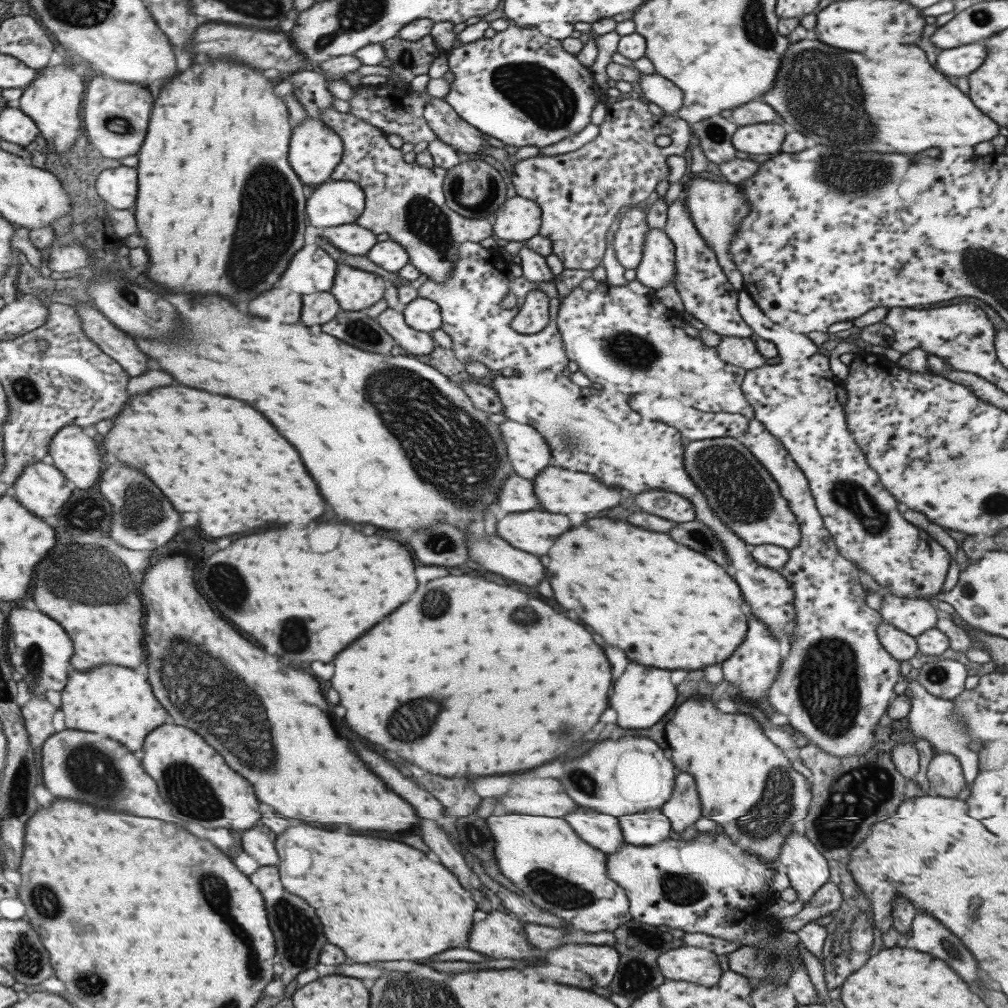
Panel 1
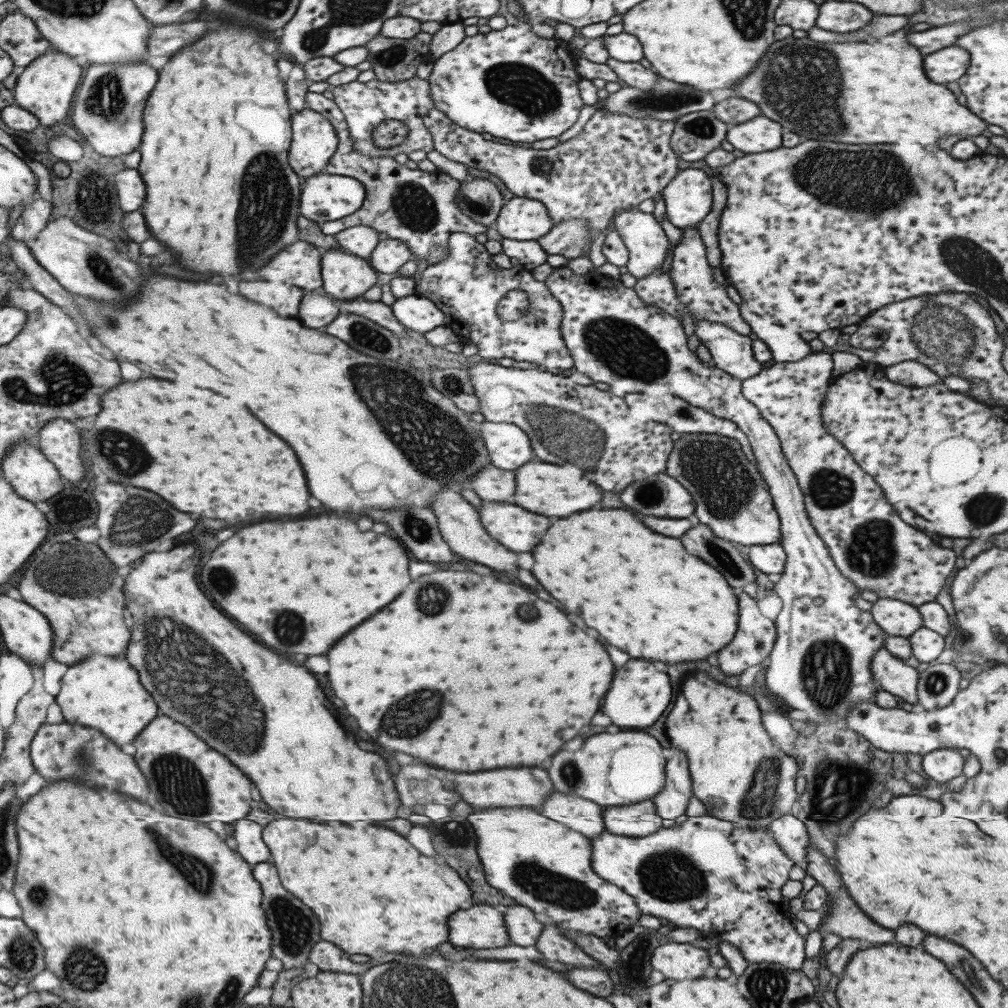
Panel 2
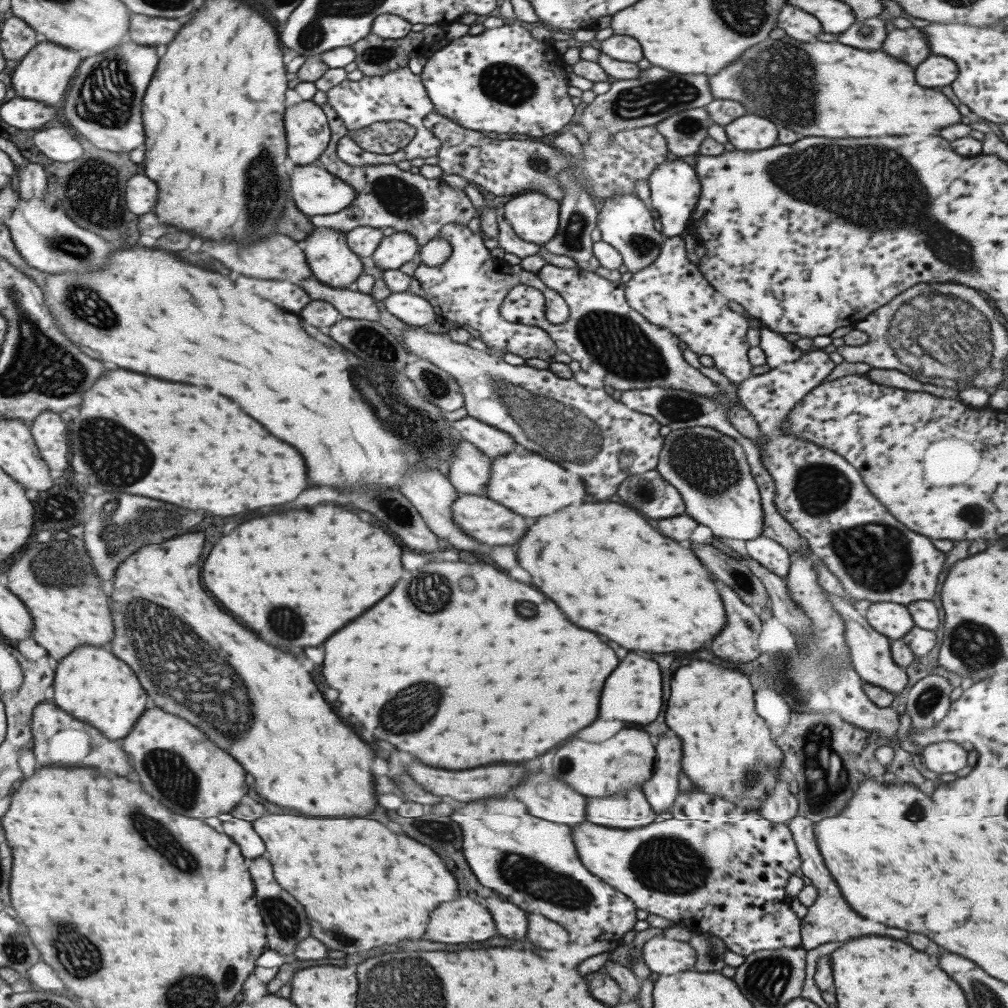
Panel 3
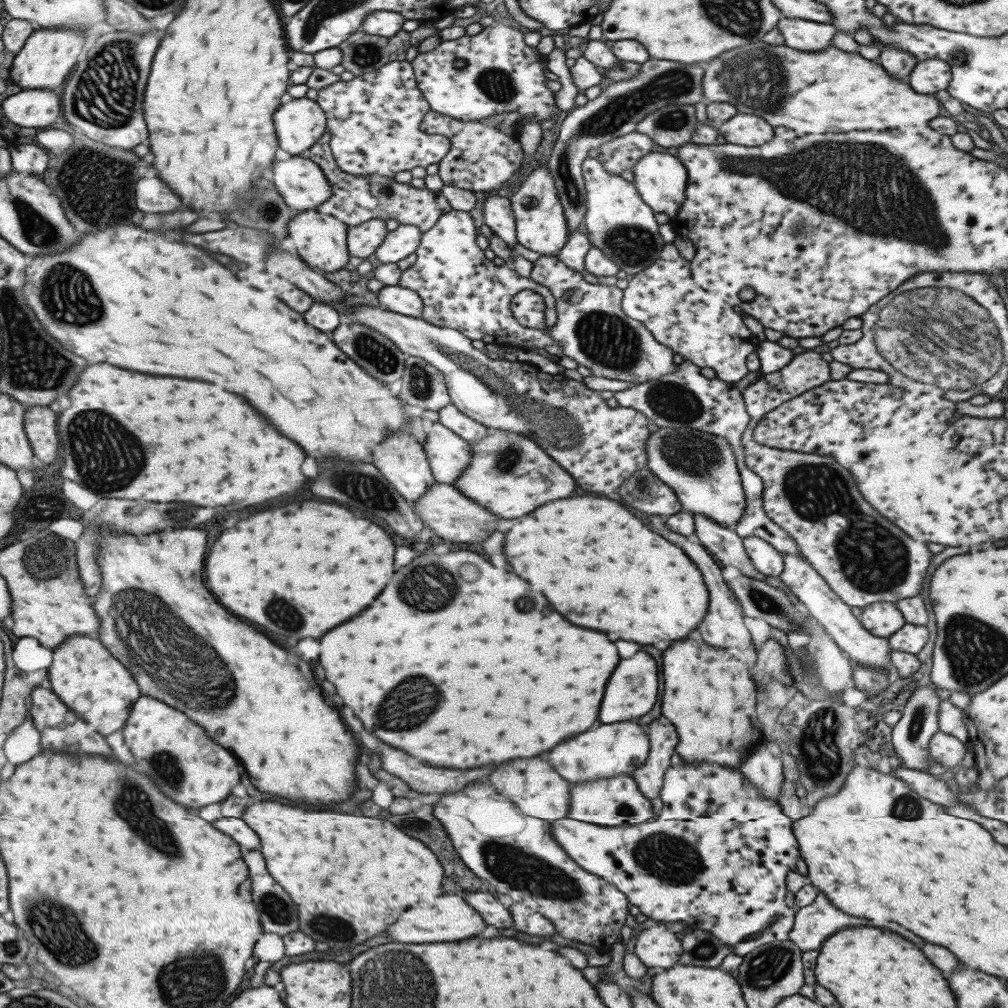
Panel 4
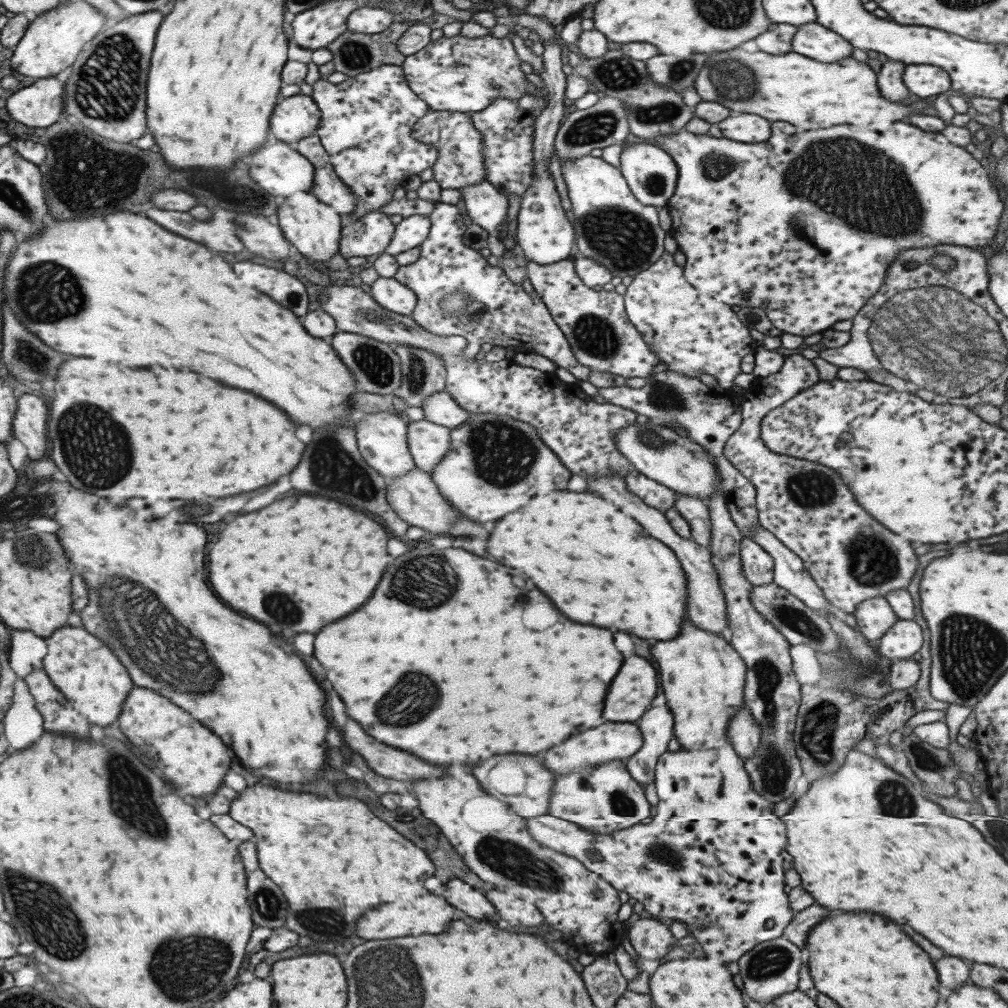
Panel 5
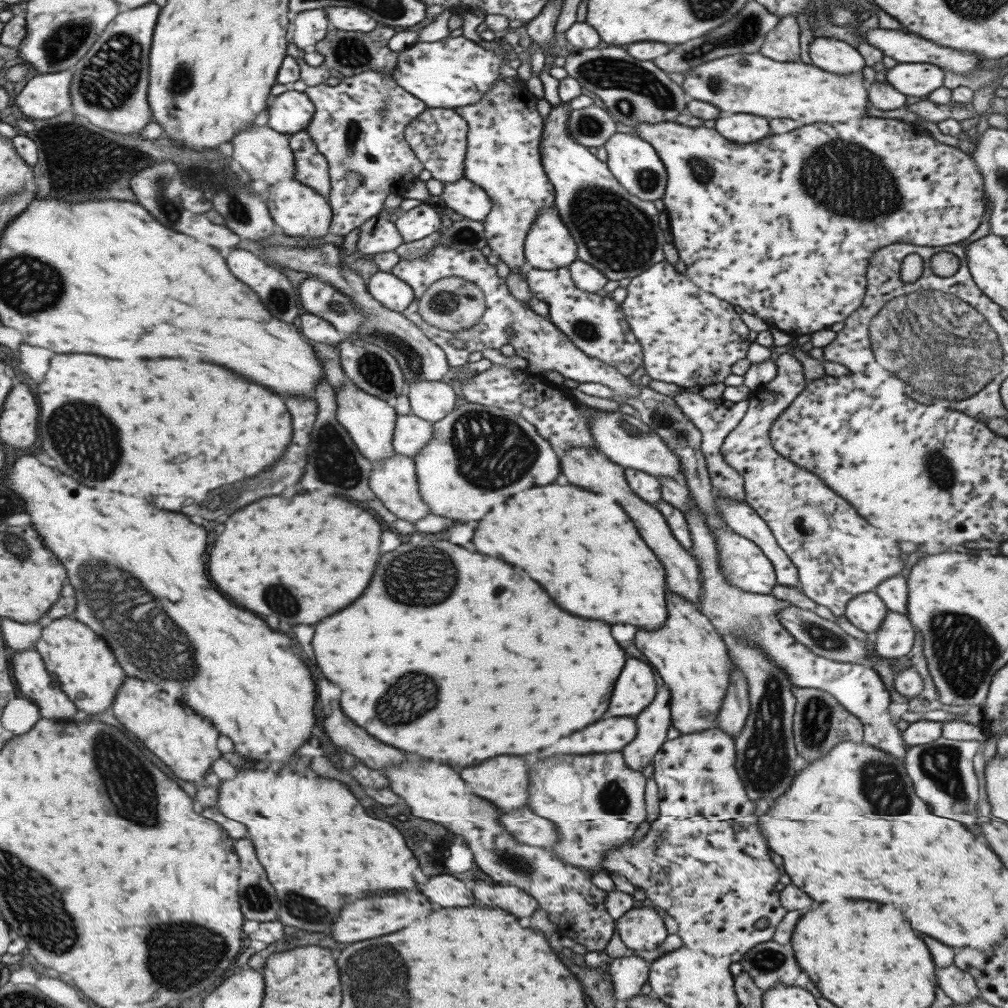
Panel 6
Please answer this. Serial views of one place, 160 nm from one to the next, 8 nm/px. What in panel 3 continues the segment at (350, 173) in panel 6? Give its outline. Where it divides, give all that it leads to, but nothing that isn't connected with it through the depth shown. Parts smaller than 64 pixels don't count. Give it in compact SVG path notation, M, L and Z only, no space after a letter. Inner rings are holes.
M407 67L397 68L393 72L387 72L381 76L363 75L357 81L344 79L339 84L325 91L326 103L330 109L342 120L347 133L336 144L337 158L349 166L367 166L369 164L397 164L401 160L413 160L413 158L429 158L436 156L440 149L441 141L423 125L425 115L433 113L432 102L425 92L419 75L412 74ZM399 120L406 122L414 128L414 135L402 149L387 156L367 152L355 144L352 134L373 124L383 121Z

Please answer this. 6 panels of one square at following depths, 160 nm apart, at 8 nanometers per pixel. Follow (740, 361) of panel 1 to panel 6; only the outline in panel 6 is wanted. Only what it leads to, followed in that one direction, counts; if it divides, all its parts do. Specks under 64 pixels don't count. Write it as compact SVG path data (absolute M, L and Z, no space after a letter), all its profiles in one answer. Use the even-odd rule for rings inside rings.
M665 259L631 279L626 291L627 296L620 308L641 347L642 367L650 380L661 380L682 388L699 388L722 382L730 373L730 366L745 357L750 345L747 340L749 330L738 316L739 311L693 285L685 274L677 273Z

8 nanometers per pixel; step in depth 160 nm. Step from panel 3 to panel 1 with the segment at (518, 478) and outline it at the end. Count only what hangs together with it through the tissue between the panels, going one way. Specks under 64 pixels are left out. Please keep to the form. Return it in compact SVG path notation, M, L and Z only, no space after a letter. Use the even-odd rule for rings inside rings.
M552 464L542 468L531 480L533 492L540 510L551 514L589 514L605 508L613 508L619 502L619 492L601 486L591 474L557 468Z

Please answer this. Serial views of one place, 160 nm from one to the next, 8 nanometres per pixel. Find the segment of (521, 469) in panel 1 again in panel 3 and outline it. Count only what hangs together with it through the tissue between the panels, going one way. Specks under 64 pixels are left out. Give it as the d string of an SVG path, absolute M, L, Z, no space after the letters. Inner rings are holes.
M467 415L451 421L450 428L455 429L460 434L460 438L476 446L490 459L512 451L512 448L517 446L509 435Z

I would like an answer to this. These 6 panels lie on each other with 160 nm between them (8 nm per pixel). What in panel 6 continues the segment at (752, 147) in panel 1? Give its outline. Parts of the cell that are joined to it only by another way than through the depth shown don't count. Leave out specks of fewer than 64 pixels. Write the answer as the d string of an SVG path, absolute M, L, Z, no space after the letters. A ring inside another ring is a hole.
M741 114L741 116L722 116L715 120L715 130L727 140L735 143L750 143L761 140L763 136L767 136L767 120L757 118L757 116L749 116L749 114Z

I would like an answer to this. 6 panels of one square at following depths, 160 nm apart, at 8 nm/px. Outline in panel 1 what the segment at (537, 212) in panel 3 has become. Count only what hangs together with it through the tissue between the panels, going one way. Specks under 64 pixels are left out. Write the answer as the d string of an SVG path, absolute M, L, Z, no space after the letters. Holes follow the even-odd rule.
M515 195L506 198L491 215L491 233L507 242L523 242L538 234L540 208L531 200Z

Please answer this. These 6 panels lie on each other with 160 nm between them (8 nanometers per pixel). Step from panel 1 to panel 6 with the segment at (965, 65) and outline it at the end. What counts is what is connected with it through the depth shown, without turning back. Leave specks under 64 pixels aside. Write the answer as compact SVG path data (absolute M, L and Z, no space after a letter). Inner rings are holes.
M897 63L885 73L886 82L905 96L925 96L943 84L943 72L933 64Z

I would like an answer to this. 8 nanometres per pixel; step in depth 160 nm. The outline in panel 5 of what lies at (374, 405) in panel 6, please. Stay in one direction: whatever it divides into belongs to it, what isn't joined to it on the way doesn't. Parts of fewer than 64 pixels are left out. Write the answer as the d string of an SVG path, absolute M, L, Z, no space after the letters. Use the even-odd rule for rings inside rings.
M379 411L358 414L354 423L356 447L363 460L386 480L401 476L414 466L413 459L407 450L406 423L393 411Z

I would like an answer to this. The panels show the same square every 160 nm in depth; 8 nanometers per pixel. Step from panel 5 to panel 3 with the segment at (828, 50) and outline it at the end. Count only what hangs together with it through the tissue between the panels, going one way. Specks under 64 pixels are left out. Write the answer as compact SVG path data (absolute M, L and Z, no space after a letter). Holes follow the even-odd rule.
M786 3L778 12L776 27L785 32L787 39L799 42L814 42L815 36L822 32L821 25L814 16Z

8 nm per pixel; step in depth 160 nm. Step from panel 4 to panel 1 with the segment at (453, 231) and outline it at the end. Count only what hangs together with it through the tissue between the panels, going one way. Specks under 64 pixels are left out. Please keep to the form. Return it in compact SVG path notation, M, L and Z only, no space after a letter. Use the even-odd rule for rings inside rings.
M471 241L458 244L457 258L452 266L453 270L445 282L437 284L433 280L425 280L416 291L418 297L431 300L439 307L442 320L439 329L451 339L451 350L459 362L465 364L474 360L495 372L501 368L512 368L517 374L541 371L559 374L561 370L565 370L568 358L556 325L559 303L553 282L535 284L525 280L523 276L515 278L509 272L507 260L503 258L500 249L483 248L479 243ZM537 289L547 296L548 323L535 334L513 332L509 326L511 319L523 305L528 292ZM509 292L515 295L517 304L505 309L499 303Z

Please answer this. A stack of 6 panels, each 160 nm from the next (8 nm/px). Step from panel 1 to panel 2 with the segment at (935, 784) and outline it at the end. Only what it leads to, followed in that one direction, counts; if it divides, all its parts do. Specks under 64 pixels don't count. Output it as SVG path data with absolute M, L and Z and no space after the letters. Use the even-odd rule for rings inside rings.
M943 748L922 755L921 770L939 785L962 774L963 758L955 749Z

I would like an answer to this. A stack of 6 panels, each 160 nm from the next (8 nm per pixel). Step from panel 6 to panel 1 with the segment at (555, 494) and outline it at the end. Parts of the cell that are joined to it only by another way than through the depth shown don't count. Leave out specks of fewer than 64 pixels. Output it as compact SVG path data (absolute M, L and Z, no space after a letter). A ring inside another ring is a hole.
M591 518L585 520L583 524L569 528L567 532L563 532L553 546L547 552L547 564L545 564L545 578L553 590L555 602L559 602L559 606L563 606L565 610L575 610L579 612L579 618L591 626L597 634L603 636L603 640L609 646L619 646L625 656L637 664L645 664L645 666L655 666L655 668L667 668L667 670L675 670L675 668L685 668L685 670L697 670L703 666L711 666L711 664L719 664L721 660L725 660L737 646L739 640L743 640L745 630L747 630L747 616L741 612L741 592L737 588L737 584L709 558L705 558L699 552L689 550L687 546L675 544L667 534L659 534L659 532L647 532L643 528L633 528L627 522L621 522L619 518Z

